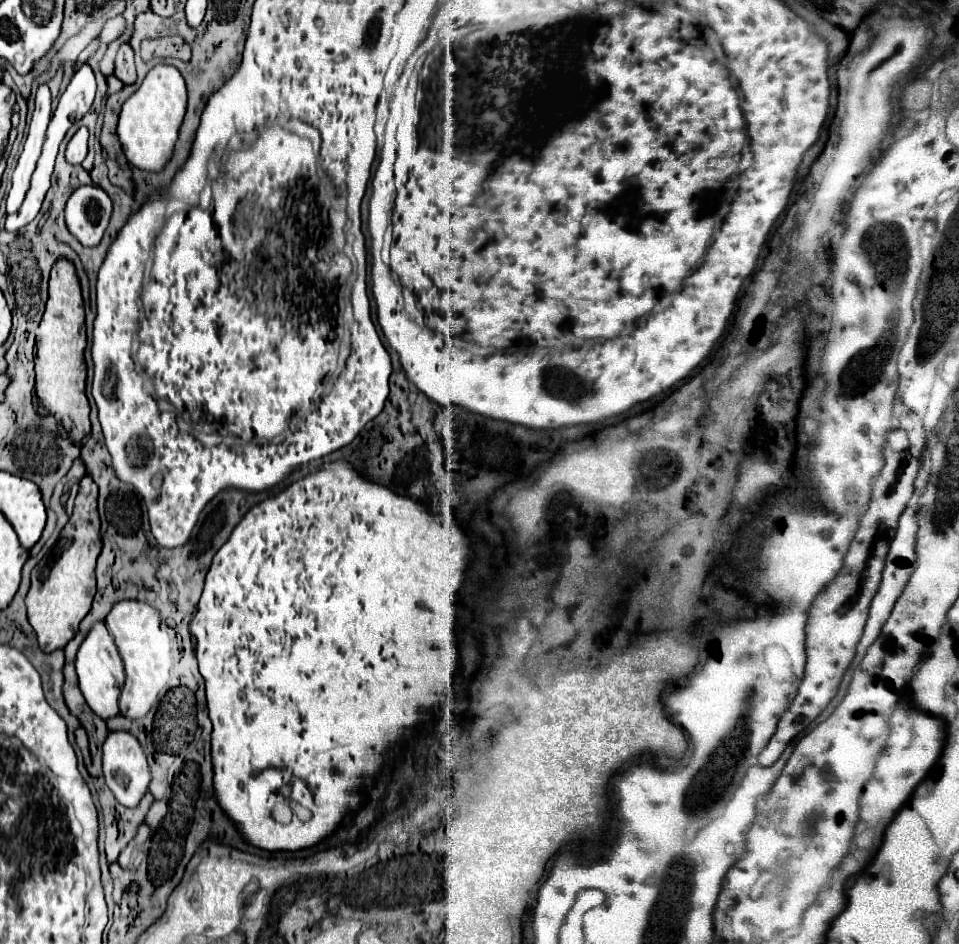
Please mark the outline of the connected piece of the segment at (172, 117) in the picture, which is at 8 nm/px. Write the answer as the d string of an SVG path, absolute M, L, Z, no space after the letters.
M156 65L140 89L122 105L118 121L118 137L128 163L142 171L162 171L174 155L180 125L186 113L186 83L172 65Z

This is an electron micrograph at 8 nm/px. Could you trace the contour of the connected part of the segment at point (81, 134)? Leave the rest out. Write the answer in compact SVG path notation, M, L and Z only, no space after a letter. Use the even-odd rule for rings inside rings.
M80 127L80 129L74 133L74 137L70 139L70 143L68 143L66 161L78 165L78 163L84 161L86 153L88 153L88 129L86 129L86 127Z

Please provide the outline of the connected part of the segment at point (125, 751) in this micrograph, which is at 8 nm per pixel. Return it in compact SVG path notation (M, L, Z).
M112 731L104 743L104 777L106 785L114 793L114 797L124 805L124 807L136 807L144 793L148 791L150 783L150 767L144 755L144 749L140 747L138 739L130 735L128 731Z

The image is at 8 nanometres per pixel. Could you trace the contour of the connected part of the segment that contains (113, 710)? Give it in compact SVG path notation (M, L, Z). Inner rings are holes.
M104 621L94 623L92 631L80 645L78 655L76 655L76 673L78 673L78 681L80 681L80 691L86 699L86 703L90 705L90 709L102 719L116 717L118 715L118 695L124 685L124 669L122 669L120 653L116 649L114 639Z

